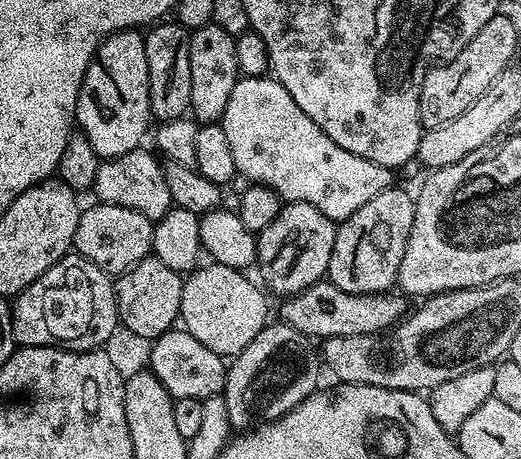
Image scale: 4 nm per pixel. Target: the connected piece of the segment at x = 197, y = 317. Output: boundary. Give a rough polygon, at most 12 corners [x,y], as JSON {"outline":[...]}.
{"outline":[[218,264],[183,278],[182,329],[240,354],[268,325],[268,295]]}

